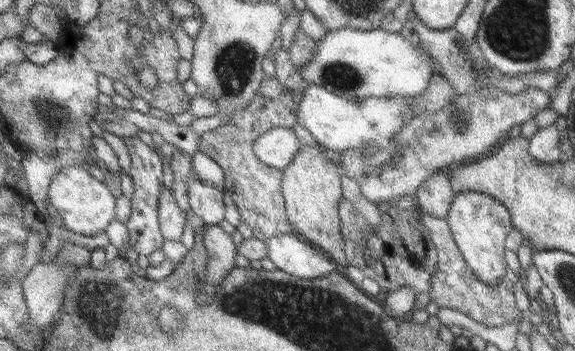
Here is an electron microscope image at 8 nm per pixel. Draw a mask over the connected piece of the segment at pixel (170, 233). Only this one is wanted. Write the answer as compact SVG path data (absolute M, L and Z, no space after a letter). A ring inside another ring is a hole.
M164 185L159 199L159 218L161 221L161 231L165 240L182 240L186 227L186 213L174 199L172 191Z

